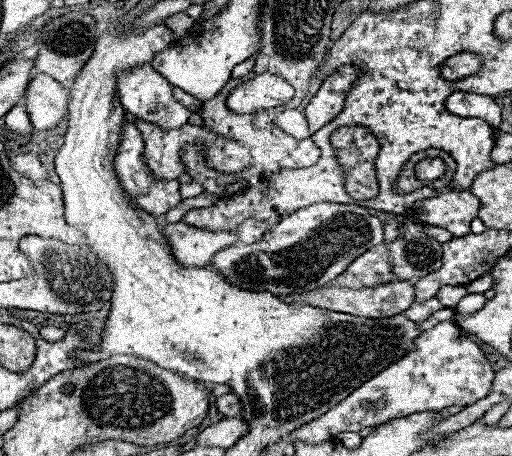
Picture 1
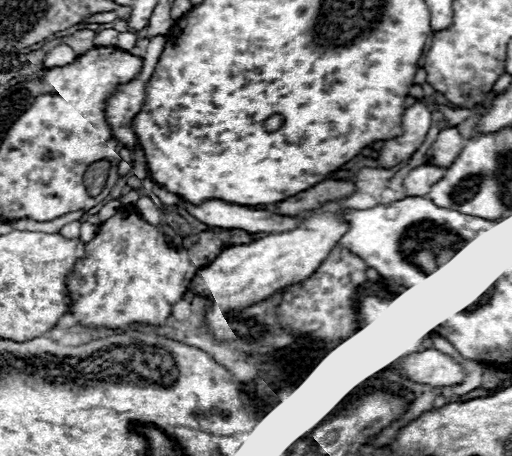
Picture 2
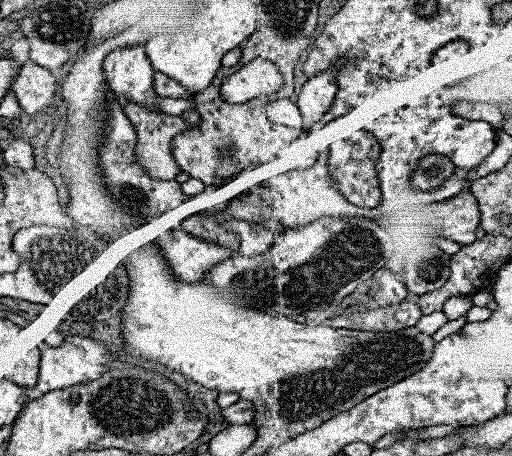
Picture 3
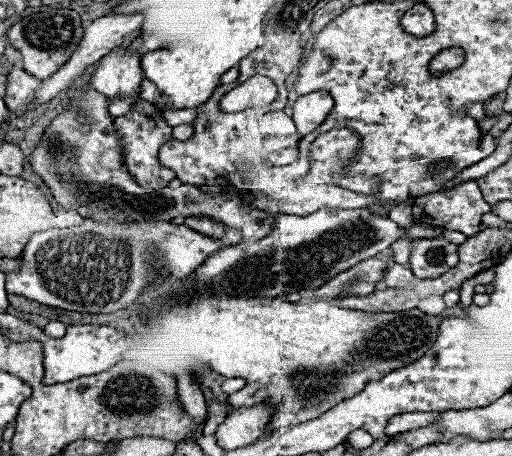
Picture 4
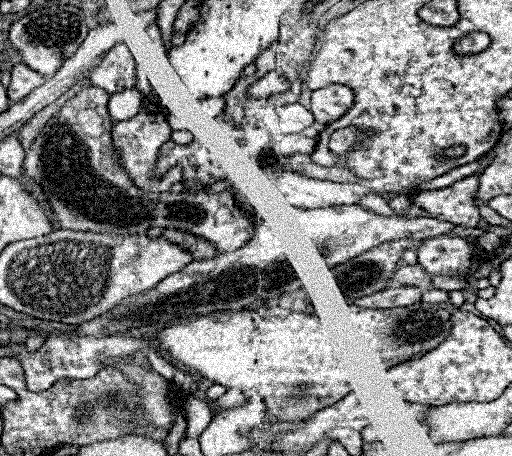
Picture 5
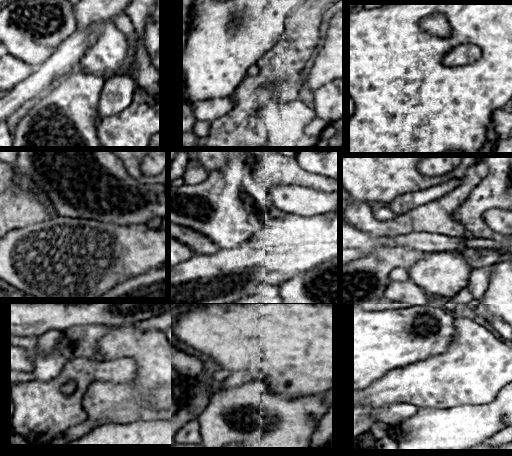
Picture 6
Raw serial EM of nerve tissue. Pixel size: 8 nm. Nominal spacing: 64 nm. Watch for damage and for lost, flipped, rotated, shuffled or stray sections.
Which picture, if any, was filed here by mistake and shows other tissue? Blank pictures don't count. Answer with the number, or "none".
2

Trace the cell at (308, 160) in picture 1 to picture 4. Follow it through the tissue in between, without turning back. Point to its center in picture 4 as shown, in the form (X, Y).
(286, 158)

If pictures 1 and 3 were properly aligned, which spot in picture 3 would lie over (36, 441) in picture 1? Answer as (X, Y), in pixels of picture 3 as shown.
(41, 448)

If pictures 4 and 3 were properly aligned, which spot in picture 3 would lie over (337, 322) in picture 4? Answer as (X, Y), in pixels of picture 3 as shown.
(337, 341)

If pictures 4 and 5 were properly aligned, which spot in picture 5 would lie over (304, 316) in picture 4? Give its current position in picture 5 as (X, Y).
(284, 325)

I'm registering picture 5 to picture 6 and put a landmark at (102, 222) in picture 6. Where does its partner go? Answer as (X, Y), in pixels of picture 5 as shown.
(96, 236)

